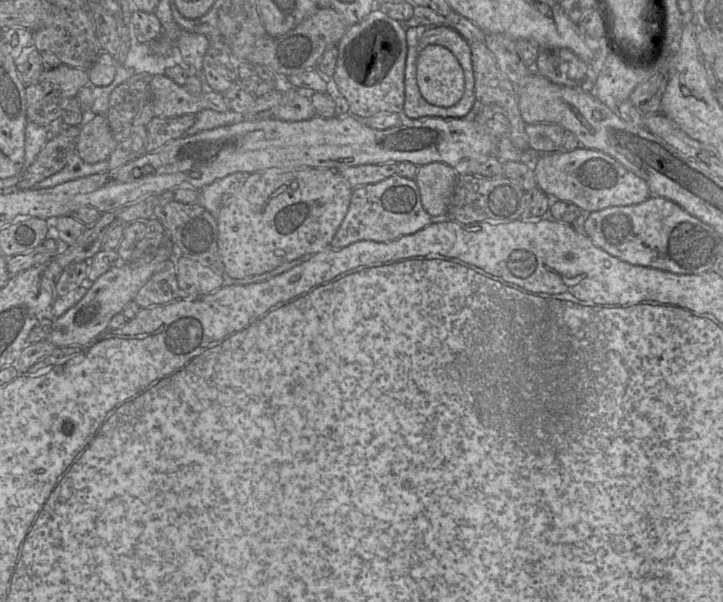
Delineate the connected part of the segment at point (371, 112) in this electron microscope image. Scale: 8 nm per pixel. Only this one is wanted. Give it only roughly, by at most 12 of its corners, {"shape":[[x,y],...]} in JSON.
{"shape":[[348,27],[331,86],[350,115],[404,114],[406,30]]}

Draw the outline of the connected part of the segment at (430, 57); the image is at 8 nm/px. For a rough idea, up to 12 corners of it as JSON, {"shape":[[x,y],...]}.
{"shape":[[441,45],[418,54],[416,80],[434,106],[464,94],[463,69]]}

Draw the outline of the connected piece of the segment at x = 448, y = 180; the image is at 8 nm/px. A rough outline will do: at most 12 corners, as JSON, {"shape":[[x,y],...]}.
{"shape":[[441,162],[418,167],[430,216],[446,214],[457,176]]}

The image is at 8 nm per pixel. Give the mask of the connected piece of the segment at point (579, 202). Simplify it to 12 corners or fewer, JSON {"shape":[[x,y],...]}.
{"shape":[[579,146],[530,165],[552,200],[582,211],[639,204],[647,183]]}

